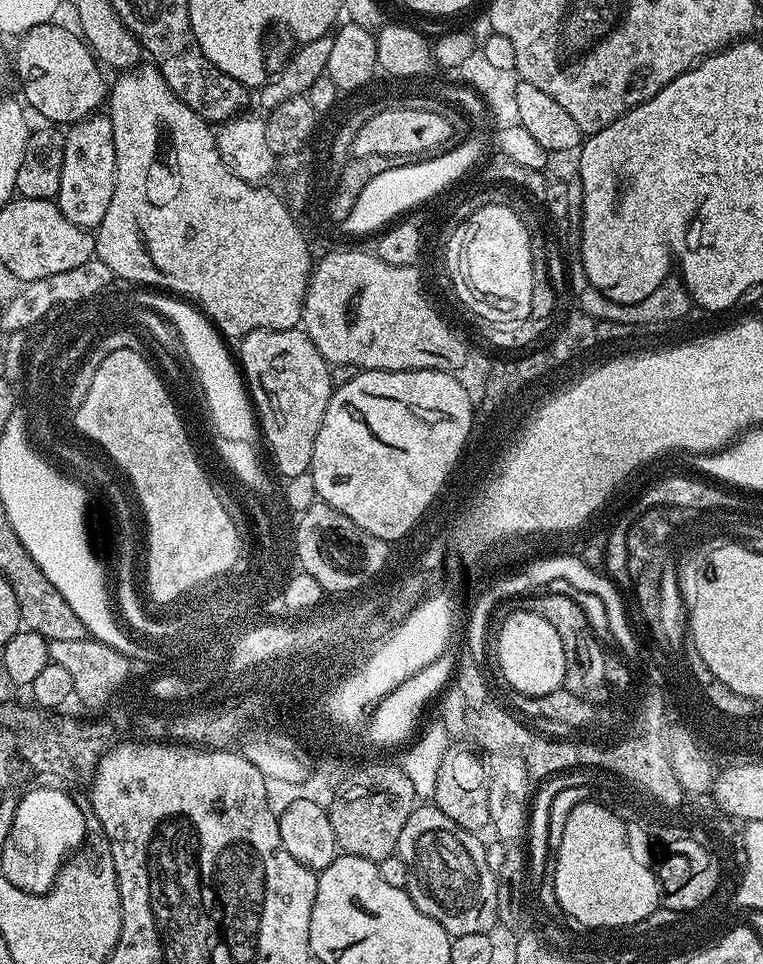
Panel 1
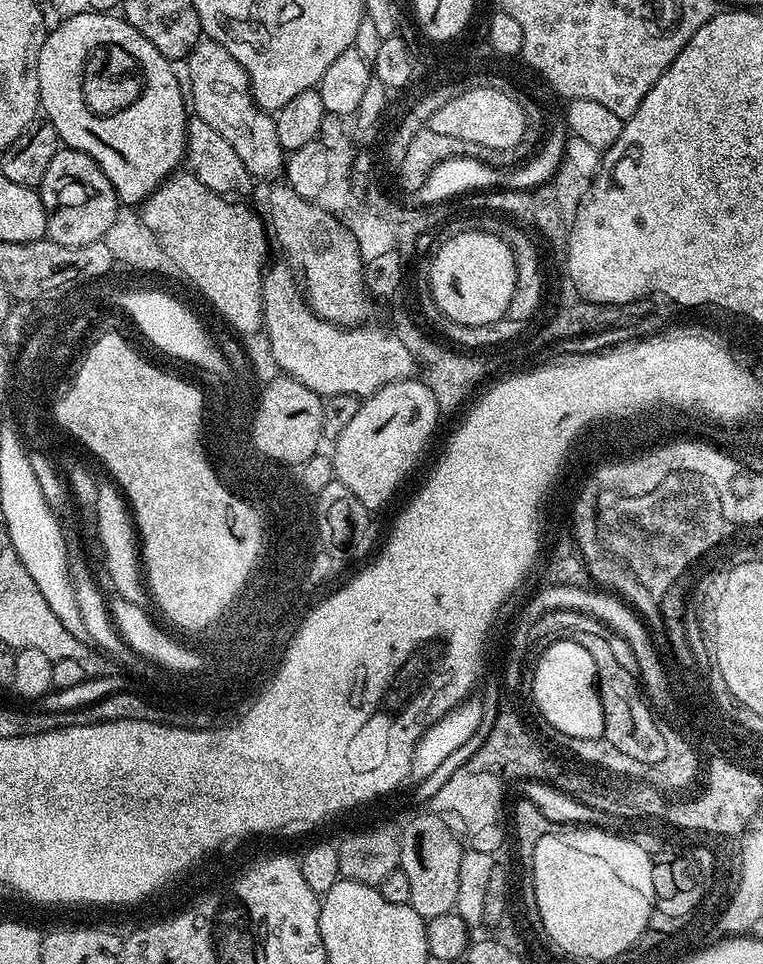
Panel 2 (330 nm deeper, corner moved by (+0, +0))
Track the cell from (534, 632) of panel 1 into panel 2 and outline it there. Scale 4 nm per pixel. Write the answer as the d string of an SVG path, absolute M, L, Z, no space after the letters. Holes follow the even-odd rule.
M575 643L557 644L555 648L545 647L542 656L537 658L532 675L532 696L535 709L539 712L539 719L554 727L562 735L568 735L571 740L590 739L599 740L604 735L604 715L600 705L600 693L596 683L596 667L591 653L584 652Z

